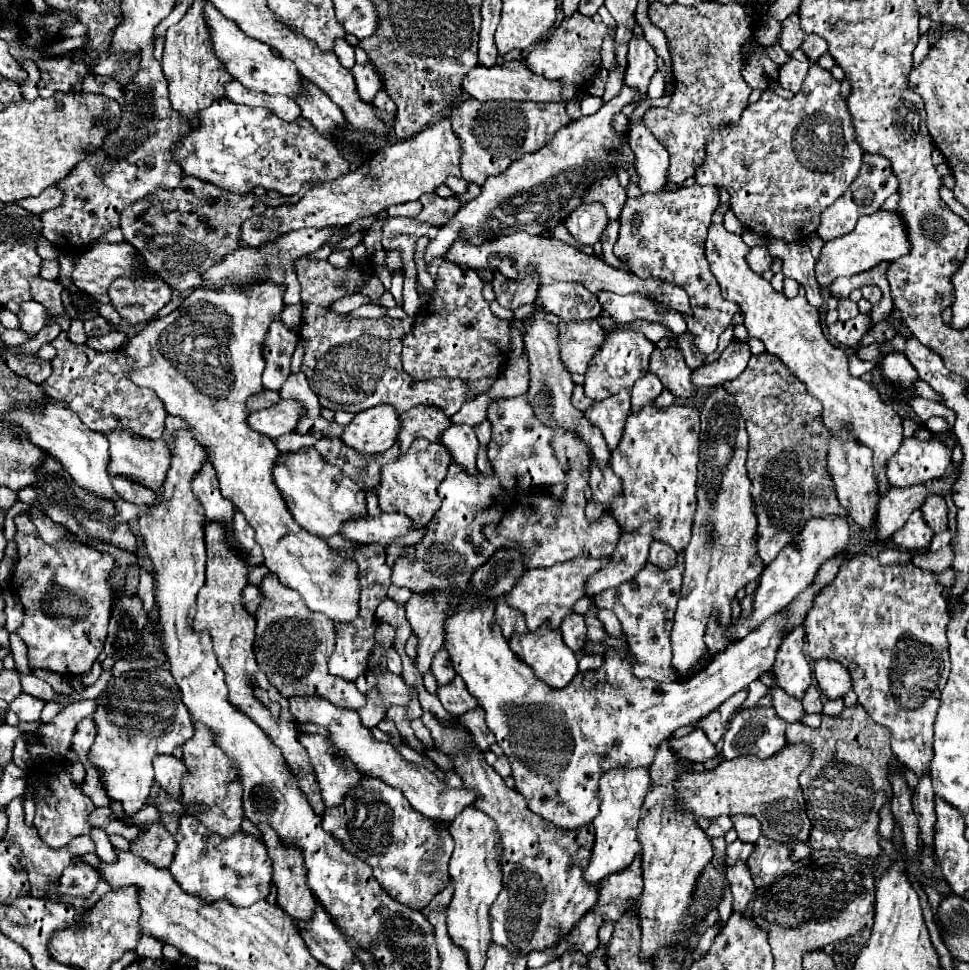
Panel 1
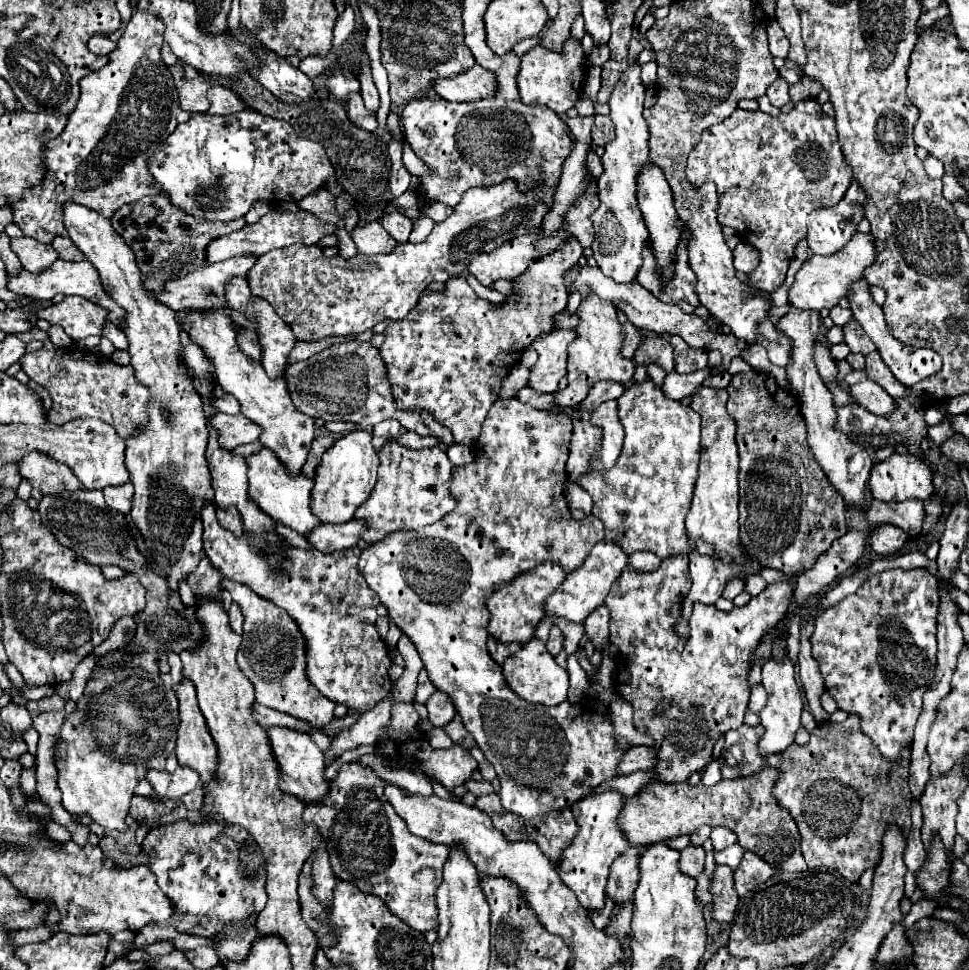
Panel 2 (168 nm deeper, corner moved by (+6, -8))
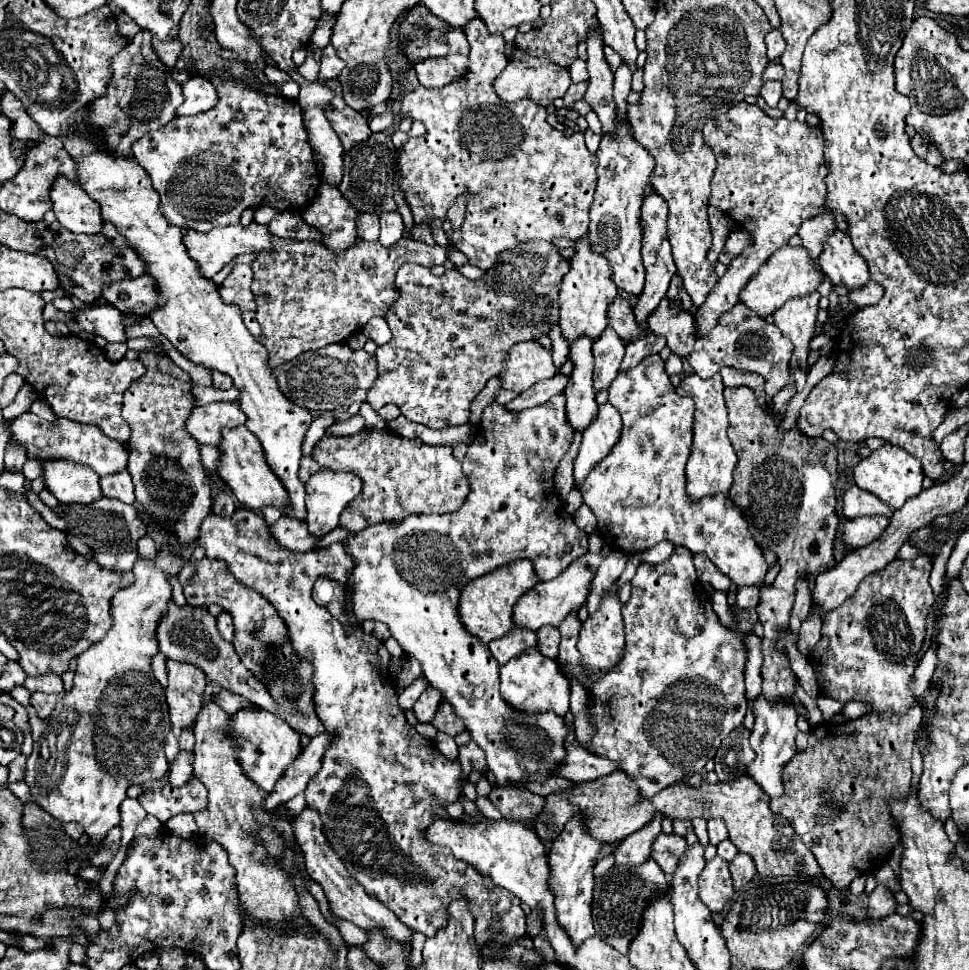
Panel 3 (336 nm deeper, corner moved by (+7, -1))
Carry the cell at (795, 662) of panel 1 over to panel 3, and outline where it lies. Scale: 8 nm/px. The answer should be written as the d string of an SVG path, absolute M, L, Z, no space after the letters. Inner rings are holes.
M759 695L753 703L755 713L755 725L751 731L751 747L755 751L753 763L747 767L747 775L753 777L769 797L779 797L783 793L781 783L781 771L783 765L795 755L795 735L797 735L797 707L795 703L769 703L763 695Z

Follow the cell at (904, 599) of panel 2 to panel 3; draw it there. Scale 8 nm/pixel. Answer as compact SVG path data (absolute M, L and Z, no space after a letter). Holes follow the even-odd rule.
M917 557L913 561L895 559L883 571L869 575L863 583L859 583L853 597L849 597L841 607L827 611L823 617L821 639L809 653L809 663L817 671L821 695L827 695L839 703L843 701L863 701L871 711L893 711L897 717L905 715L917 703L913 689L909 687L919 665L917 653L923 649L925 641L925 621L929 609L935 601L935 593L929 585L933 561L929 557Z

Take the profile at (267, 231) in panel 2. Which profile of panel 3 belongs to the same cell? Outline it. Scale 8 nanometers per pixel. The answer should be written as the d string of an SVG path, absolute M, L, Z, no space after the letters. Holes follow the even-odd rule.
M251 223L251 225L229 225L229 227L215 227L209 233L201 231L187 231L183 235L183 243L187 245L189 255L199 263L199 269L205 277L213 277L217 271L221 271L233 257L241 253L261 253L261 251L273 251L273 233L267 225Z

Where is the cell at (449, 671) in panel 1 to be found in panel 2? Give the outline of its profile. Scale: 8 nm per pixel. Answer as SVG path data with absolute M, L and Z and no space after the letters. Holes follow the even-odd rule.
M422 670L422 672L418 674L418 686L416 686L414 702L420 702L420 704L424 704L424 702L430 698L430 694L434 694L434 692L436 692L436 690L434 690L432 682L426 678L426 670Z

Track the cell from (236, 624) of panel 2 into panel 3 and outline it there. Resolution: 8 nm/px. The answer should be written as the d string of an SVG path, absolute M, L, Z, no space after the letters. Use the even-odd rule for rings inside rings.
M223 611L219 617L217 617L217 629L219 629L219 633L223 635L223 639L227 639L227 641L231 641L233 639L233 621L231 621L233 617L227 613L227 611Z

